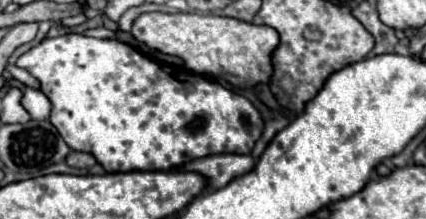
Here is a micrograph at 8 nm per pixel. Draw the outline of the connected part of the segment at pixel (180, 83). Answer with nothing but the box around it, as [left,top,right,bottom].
[16,34,262,174]

